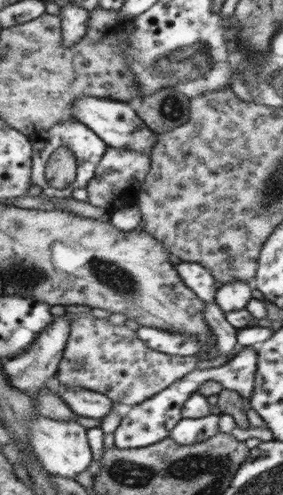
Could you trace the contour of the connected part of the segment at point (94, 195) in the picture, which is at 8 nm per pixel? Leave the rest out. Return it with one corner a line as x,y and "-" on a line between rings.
107,148
107,157
103,157
103,165
99,165
99,177
87,184
89,202
93,206
109,211
120,210
126,205
134,204
140,195
142,184
150,174
150,157
133,149

